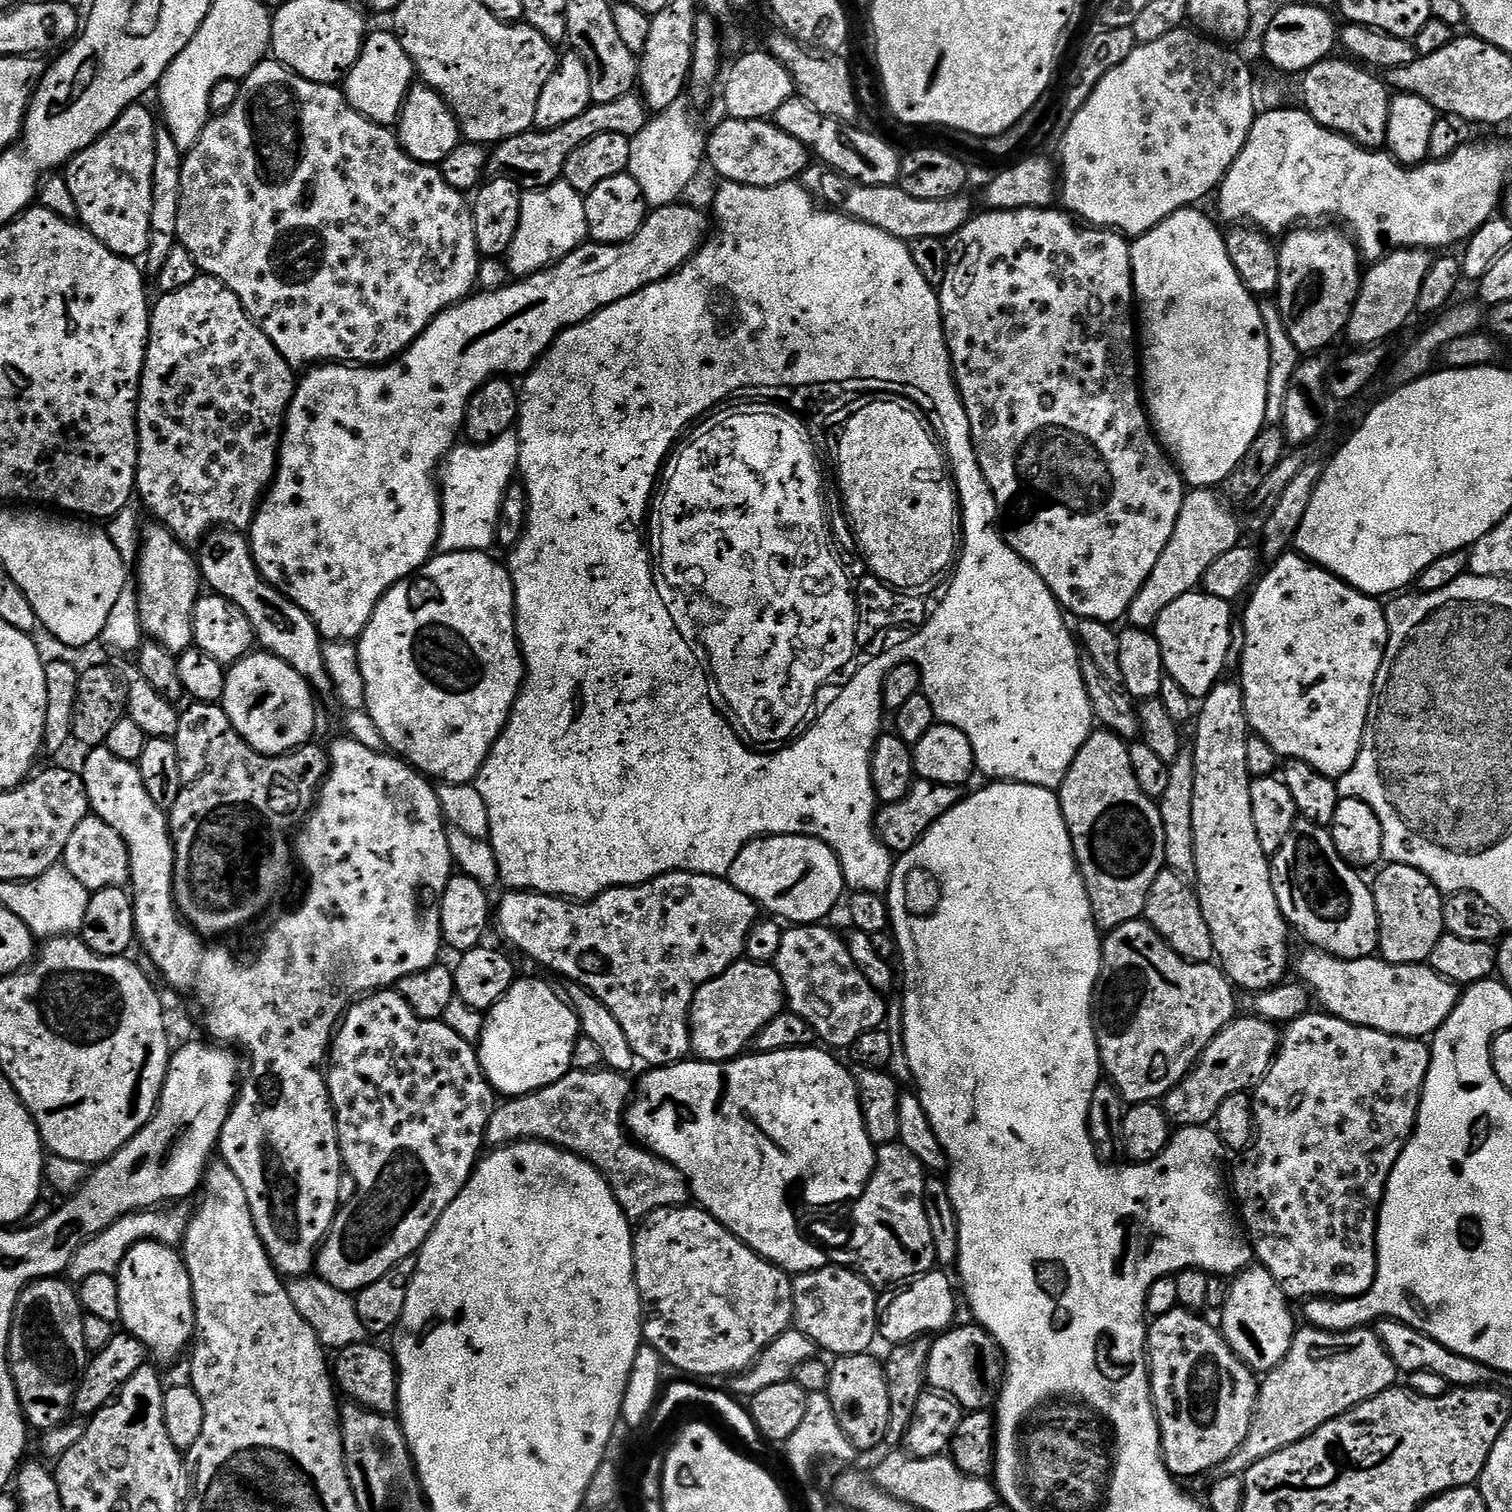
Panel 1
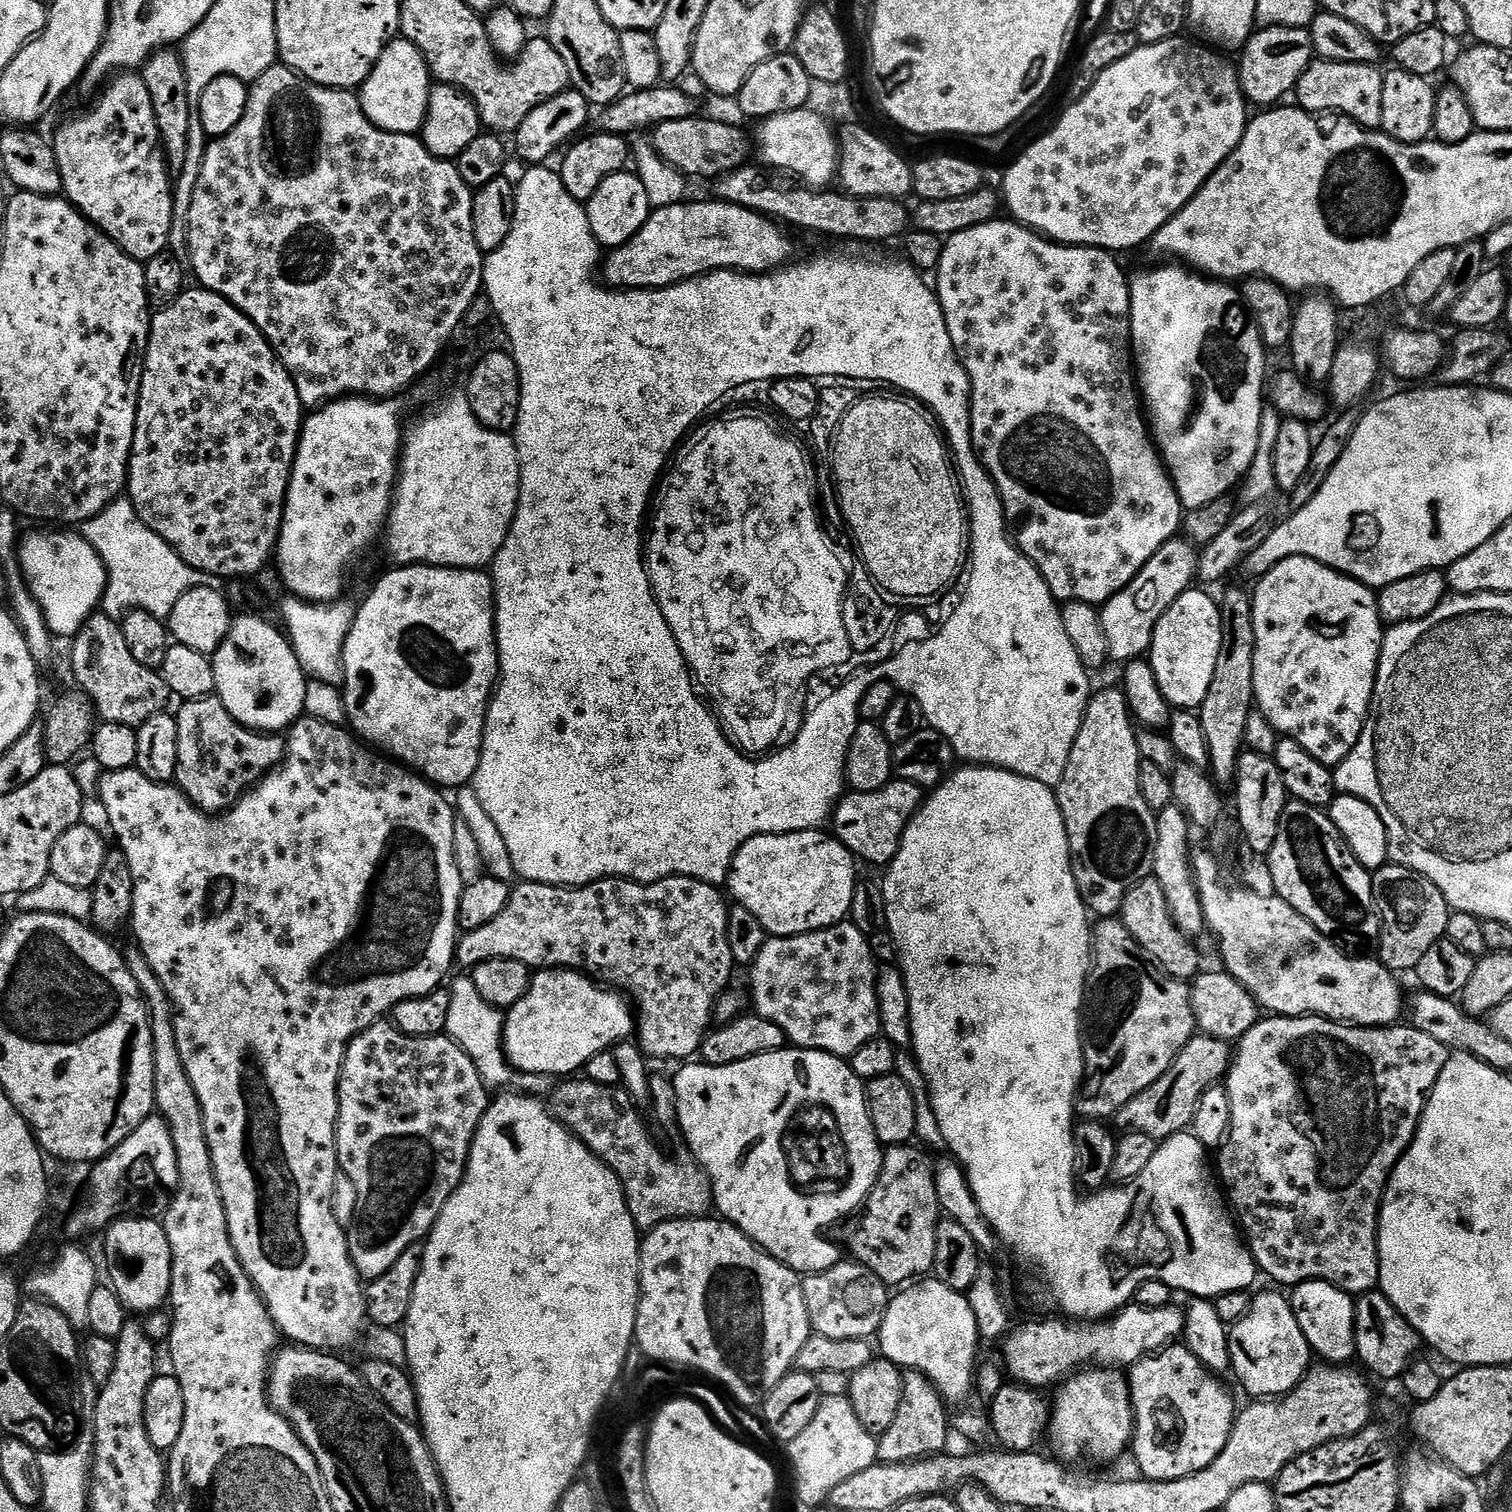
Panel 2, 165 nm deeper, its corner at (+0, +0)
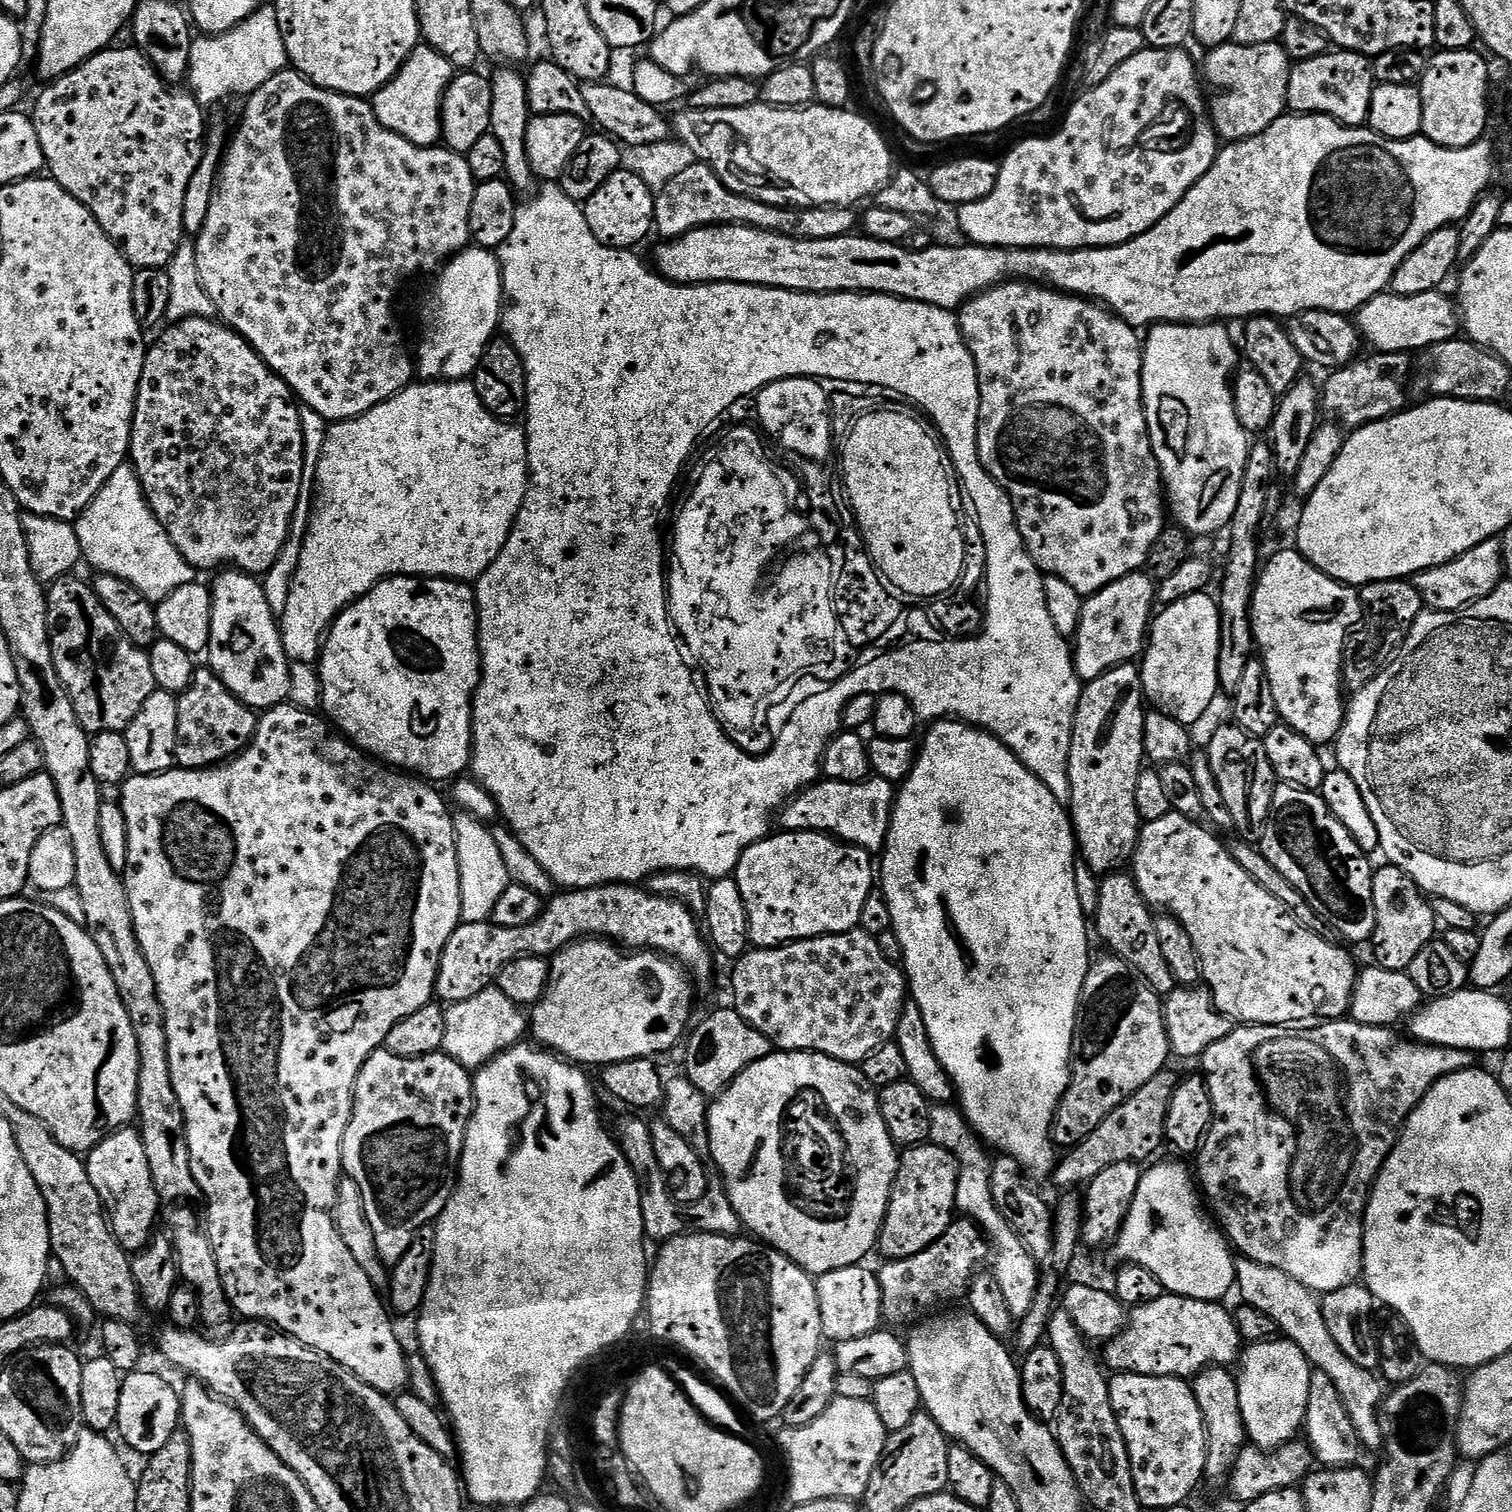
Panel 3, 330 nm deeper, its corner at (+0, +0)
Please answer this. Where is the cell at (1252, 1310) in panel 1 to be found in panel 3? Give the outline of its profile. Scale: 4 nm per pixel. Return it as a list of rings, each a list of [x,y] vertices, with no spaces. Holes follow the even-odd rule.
[[[1277,1338],[1261,1344],[1250,1344],[1243,1349],[1238,1361],[1238,1402],[1242,1402],[1242,1418],[1244,1428],[1248,1431],[1248,1440],[1257,1448],[1271,1450],[1280,1448],[1283,1444],[1293,1443],[1296,1435],[1301,1435],[1304,1426],[1304,1415],[1308,1412],[1310,1398],[1310,1378],[1313,1367],[1309,1364],[1306,1354],[1292,1340]]]

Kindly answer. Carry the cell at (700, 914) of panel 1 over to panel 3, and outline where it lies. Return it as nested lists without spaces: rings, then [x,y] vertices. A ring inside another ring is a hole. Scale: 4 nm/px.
[[[599,884],[597,888],[577,888],[575,890],[560,890],[545,903],[544,911],[534,922],[526,926],[498,926],[491,922],[482,924],[461,924],[450,934],[450,942],[442,950],[442,958],[436,975],[435,999],[441,1005],[451,1006],[461,1004],[474,994],[482,994],[482,990],[493,987],[496,975],[514,958],[523,956],[542,956],[551,958],[568,944],[581,938],[607,938],[619,942],[628,950],[651,950],[661,953],[669,960],[676,961],[697,985],[708,984],[712,980],[713,949],[690,910],[682,901],[668,896],[658,896],[636,884]]]

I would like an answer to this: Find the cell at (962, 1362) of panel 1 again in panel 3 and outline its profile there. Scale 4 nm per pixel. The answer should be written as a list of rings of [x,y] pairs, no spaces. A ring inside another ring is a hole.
[[[1166,1294],[1162,1298],[1158,1298],[1158,1302],[1146,1302],[1140,1308],[1133,1308],[1131,1309],[1130,1315],[1127,1317],[1124,1331],[1119,1332],[1112,1340],[1107,1341],[1105,1348],[1108,1349],[1105,1350],[1104,1356],[1102,1352],[1103,1363],[1107,1365],[1109,1369],[1112,1367],[1113,1369],[1111,1371],[1116,1374],[1122,1372],[1133,1372],[1139,1376],[1179,1376],[1181,1378],[1195,1378],[1198,1373],[1204,1371],[1206,1368],[1235,1365],[1242,1355],[1242,1341],[1238,1334],[1235,1315],[1233,1315],[1231,1311],[1227,1312],[1227,1310],[1223,1308],[1224,1306],[1225,1305],[1220,1302],[1195,1300],[1189,1296],[1174,1296]]]

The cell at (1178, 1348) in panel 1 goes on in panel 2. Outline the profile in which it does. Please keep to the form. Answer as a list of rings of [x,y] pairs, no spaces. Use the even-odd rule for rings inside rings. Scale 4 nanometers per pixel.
[[[1177,1342],[1161,1348],[1154,1356],[1145,1356],[1132,1365],[1127,1378],[1134,1425],[1130,1456],[1136,1459],[1140,1467],[1139,1475],[1143,1479],[1170,1482],[1186,1478],[1198,1470],[1206,1470],[1206,1466],[1210,1466],[1210,1462],[1222,1454],[1222,1446],[1226,1446],[1232,1433],[1232,1423],[1238,1415],[1238,1404],[1232,1401],[1231,1394],[1216,1381],[1219,1379],[1194,1358],[1188,1347]]]

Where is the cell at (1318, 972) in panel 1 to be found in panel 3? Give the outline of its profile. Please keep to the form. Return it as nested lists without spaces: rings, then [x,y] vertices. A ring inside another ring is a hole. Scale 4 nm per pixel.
[[[1174,811],[1168,812],[1166,818],[1147,821],[1140,829],[1140,840],[1136,844],[1136,853],[1132,855],[1130,861],[1130,875],[1136,880],[1138,890],[1148,903],[1149,908],[1163,910],[1178,922],[1182,922],[1186,934],[1190,934],[1190,942],[1194,942],[1194,950],[1200,959],[1200,974],[1203,983],[1212,992],[1218,1010],[1225,1012],[1232,1017],[1233,1021],[1244,1026],[1250,1024],[1300,1026],[1305,1022],[1315,1020],[1327,1022],[1347,1017],[1352,1007],[1352,991],[1356,986],[1358,975],[1358,964],[1352,961],[1351,954],[1346,949],[1339,948],[1336,942],[1324,940],[1318,934],[1306,930],[1306,926],[1299,924],[1286,910],[1286,906],[1282,906],[1282,902],[1278,902],[1278,898],[1274,898],[1274,894],[1266,894],[1266,890],[1262,890],[1262,886],[1258,886],[1258,882],[1254,882],[1254,878],[1250,878],[1250,874],[1246,874],[1246,870],[1242,870],[1242,866],[1238,866],[1238,862],[1234,862],[1231,851],[1226,847],[1226,844],[1224,848],[1223,842],[1219,840],[1221,837],[1207,827],[1204,829],[1202,825],[1203,823],[1186,818]]]

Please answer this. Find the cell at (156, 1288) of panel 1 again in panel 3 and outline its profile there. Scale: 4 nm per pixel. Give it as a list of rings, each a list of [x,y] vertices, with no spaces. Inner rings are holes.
[[[129,1126],[110,1133],[87,1153],[86,1163],[90,1182],[94,1182],[94,1190],[98,1190],[108,1222],[112,1225],[112,1232],[118,1242],[129,1254],[142,1251],[154,1235],[152,1227],[155,1226],[156,1216],[158,1220],[162,1209],[158,1190],[150,1174],[150,1162],[146,1162],[146,1146],[142,1146],[139,1131]]]

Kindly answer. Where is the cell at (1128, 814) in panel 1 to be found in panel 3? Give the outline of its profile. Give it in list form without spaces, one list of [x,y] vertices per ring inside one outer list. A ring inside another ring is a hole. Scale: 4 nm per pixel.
[[[1135,663],[1119,664],[1098,678],[1087,681],[1080,689],[1080,701],[1072,723],[1072,744],[1068,755],[1070,778],[1070,819],[1076,834],[1076,847],[1082,863],[1094,874],[1119,872],[1131,861],[1140,840],[1142,821],[1138,806],[1134,806],[1134,786],[1146,764],[1144,754],[1144,717],[1146,699],[1140,681],[1140,669]]]

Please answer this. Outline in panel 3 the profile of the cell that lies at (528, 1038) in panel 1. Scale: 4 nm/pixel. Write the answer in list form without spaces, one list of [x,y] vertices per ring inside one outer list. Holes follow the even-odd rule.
[[[581,938],[561,948],[555,956],[551,957],[550,967],[552,973],[548,979],[548,989],[545,990],[541,1000],[530,1008],[530,1036],[533,1036],[531,1039],[539,1047],[577,1066],[589,1066],[588,1064],[603,1066],[614,1062],[626,1062],[634,1058],[656,1058],[659,1057],[659,1052],[668,1052],[676,1043],[679,1045],[685,1039],[686,1029],[689,1027],[688,1019],[692,1016],[692,988],[694,989],[694,986],[684,969],[676,961],[669,960],[667,956],[651,950],[636,950],[629,954],[623,947],[607,939]]]

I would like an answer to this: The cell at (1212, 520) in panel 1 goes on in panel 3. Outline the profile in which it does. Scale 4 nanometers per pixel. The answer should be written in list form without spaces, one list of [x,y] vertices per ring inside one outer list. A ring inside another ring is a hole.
[[[1143,571],[1131,572],[1085,599],[1074,637],[1074,667],[1081,681],[1093,680],[1119,664],[1135,661],[1144,652],[1154,619],[1152,604],[1156,603],[1157,585]]]

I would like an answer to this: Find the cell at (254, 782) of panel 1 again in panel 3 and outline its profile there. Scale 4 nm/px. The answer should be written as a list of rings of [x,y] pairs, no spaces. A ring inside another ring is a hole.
[[[197,667],[192,684],[179,693],[178,738],[176,739],[176,764],[181,768],[199,770],[225,764],[240,755],[252,743],[256,733],[257,709],[247,708],[224,683],[216,677],[211,667]]]

